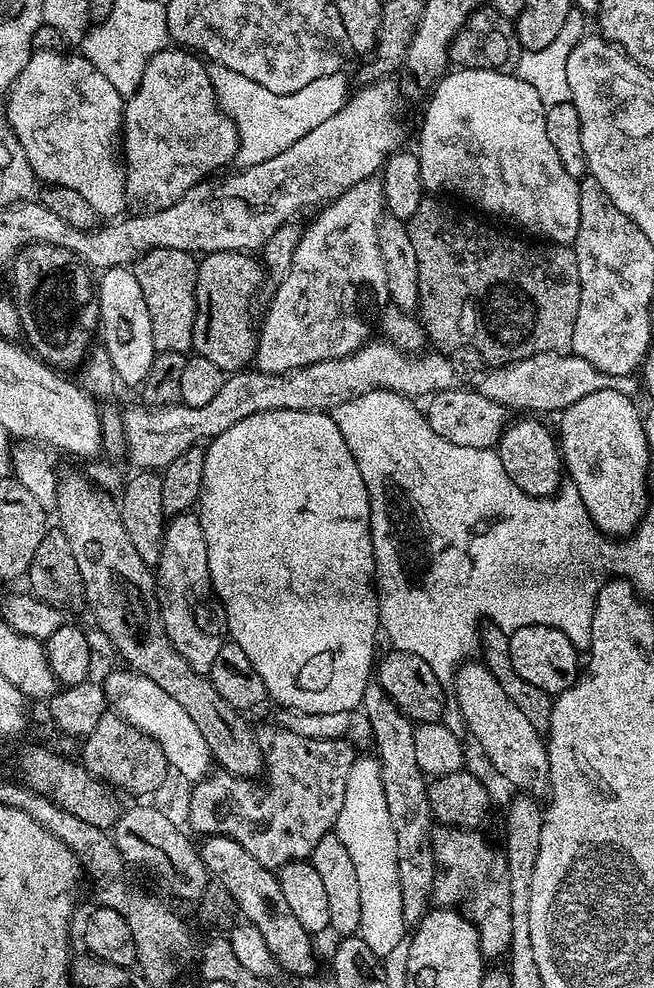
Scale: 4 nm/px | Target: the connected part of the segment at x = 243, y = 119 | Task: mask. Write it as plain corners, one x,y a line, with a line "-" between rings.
219,62
209,67
208,73
220,111
236,124
238,143
234,160
240,166
266,162
282,154
320,123
338,113
350,96
348,80
343,71
326,74
326,78
318,78
318,82
310,82
310,86
302,86
302,90
294,94
274,94
266,90
266,86

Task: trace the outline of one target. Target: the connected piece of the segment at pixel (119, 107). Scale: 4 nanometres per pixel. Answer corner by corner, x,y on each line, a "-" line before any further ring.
64,50
58,52
33,51
31,58
28,60
27,66
25,66
22,72
18,74
16,80
12,84
12,87
7,92
6,102
8,102
8,105
6,105
4,108
5,114
8,115
8,122
6,122
6,124
7,127
10,129
11,135
16,136
18,142
21,143
22,148
25,150
26,158
29,159
30,166
33,167
33,174
37,181
42,182
42,180
45,180
44,184
48,186
56,185
58,187
69,187
70,190
76,190
78,191
78,193
82,194
82,197
86,198
87,202
90,202
91,206
94,206
94,210
100,218
116,218
121,215
121,213
119,214
119,212
123,210
124,204
126,205
126,186
124,185
124,161
122,159
122,133
124,130
124,106
126,100
125,97
118,94
118,90
114,90
114,86
110,86
109,80
106,79
103,74
101,74
83,54
75,54
76,56
67,56
66,53
67,51

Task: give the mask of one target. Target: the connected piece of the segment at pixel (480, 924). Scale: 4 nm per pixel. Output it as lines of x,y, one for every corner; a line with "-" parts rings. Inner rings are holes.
440,826
431,833
430,845
432,847
432,856
435,860
435,867
438,871
435,873
435,884
432,887
431,899
440,906
451,906
461,912
463,912
465,918
475,926
480,935
480,952
489,961
496,962
499,956
502,958
509,955
509,948
511,946
511,886
510,878
508,877
508,863
504,857
503,851
499,847
496,848
487,840
486,837
480,833
480,830
473,830
471,828
458,828
455,826

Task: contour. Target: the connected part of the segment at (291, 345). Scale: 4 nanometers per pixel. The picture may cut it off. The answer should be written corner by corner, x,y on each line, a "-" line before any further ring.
379,179
358,181
323,207
312,225
301,231
290,270
275,285
276,301
268,308
264,329
261,327
258,332
254,364
259,371
287,374
314,362
351,356
369,339
368,324
356,303
360,300
360,287
363,284
380,286
384,283
382,250
378,250
378,226
383,201
384,185

